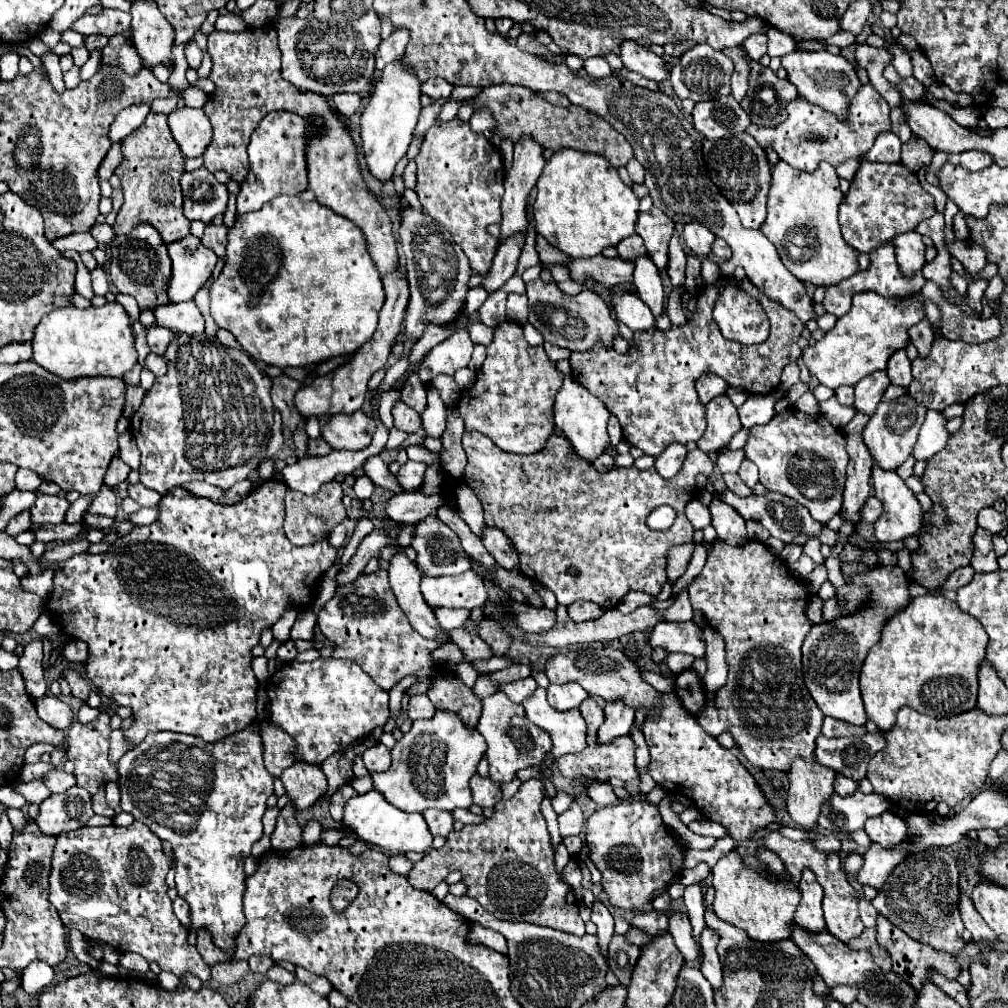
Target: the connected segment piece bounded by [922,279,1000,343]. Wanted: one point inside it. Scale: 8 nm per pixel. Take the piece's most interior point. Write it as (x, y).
(956, 324)

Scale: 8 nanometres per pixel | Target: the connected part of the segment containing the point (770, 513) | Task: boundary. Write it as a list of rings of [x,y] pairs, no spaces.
[[[724,491],[720,495],[728,505],[732,505],[744,519],[756,519],[756,521],[762,521],[762,519],[768,519],[768,531],[772,537],[784,541],[784,543],[790,543],[796,535],[808,535],[808,537],[818,537],[824,523],[812,519],[812,515],[808,515],[808,509],[800,503],[796,503],[794,499],[788,499],[786,495],[776,495],[772,491],[768,491],[766,495],[750,495],[750,497],[738,497],[734,495],[732,491]]]

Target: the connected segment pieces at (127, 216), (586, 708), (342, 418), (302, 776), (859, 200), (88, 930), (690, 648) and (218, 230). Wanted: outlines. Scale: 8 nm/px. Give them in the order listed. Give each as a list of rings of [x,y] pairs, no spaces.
[[[148,113],[146,121],[122,141],[122,155],[124,161],[116,169],[116,175],[122,179],[124,205],[118,211],[114,233],[128,235],[128,231],[132,231],[136,225],[150,223],[160,231],[164,243],[172,243],[186,237],[190,233],[190,221],[184,219],[182,213],[180,189],[180,177],[184,173],[184,155],[170,133],[166,115]]]
[[[586,697],[584,703],[582,703],[582,715],[588,723],[588,747],[580,753],[574,753],[574,755],[564,755],[556,761],[556,767],[558,771],[568,777],[568,779],[574,779],[574,777],[586,777],[590,781],[598,781],[598,783],[608,783],[612,777],[618,777],[626,783],[632,783],[636,779],[640,779],[640,771],[636,769],[636,743],[632,741],[630,735],[624,735],[624,737],[616,737],[614,741],[610,743],[600,743],[598,741],[598,729],[600,725],[604,723],[604,709],[600,707],[600,703],[594,699],[594,697]]]
[[[356,411],[352,415],[338,413],[332,415],[330,421],[322,427],[322,439],[332,449],[358,451],[370,445],[374,427],[376,427],[374,419],[364,415],[362,411]]]
[[[304,761],[284,769],[280,779],[296,811],[304,811],[314,805],[328,789],[328,779],[322,771],[322,765],[310,765]]]
[[[860,159],[860,167],[850,183],[850,189],[840,203],[840,227],[844,239],[862,253],[872,253],[900,233],[914,231],[920,221],[936,213],[934,199],[922,189],[920,181],[904,165],[872,163]]]
[[[140,821],[128,827],[106,825],[106,827],[82,827],[58,835],[58,843],[52,855],[50,873],[50,903],[58,909],[62,923],[68,929],[82,931],[88,939],[102,939],[118,949],[118,953],[132,951],[142,955],[148,963],[156,961],[160,969],[182,975],[186,971],[198,975],[202,983],[210,979],[210,967],[202,961],[194,945],[186,941],[188,931],[180,925],[172,911],[172,901],[168,897],[166,873],[170,865],[162,853],[162,841]]]
[[[662,621],[650,633],[652,647],[664,647],[668,653],[688,653],[692,657],[704,657],[706,641],[702,635],[702,625],[694,621]]]
[[[208,223],[206,231],[204,231],[204,237],[202,237],[202,243],[206,247],[210,247],[216,253],[216,257],[222,259],[222,261],[226,259],[226,243],[224,243],[224,241],[228,241],[226,233],[228,233],[228,229],[224,225]]]

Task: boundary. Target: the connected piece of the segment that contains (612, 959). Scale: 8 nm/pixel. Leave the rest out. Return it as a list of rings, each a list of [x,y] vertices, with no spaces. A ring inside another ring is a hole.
[[[614,935],[608,947],[608,965],[614,971],[614,975],[620,979],[620,983],[626,987],[630,983],[630,975],[634,971],[634,965],[640,957],[640,947],[630,945],[624,935]]]

